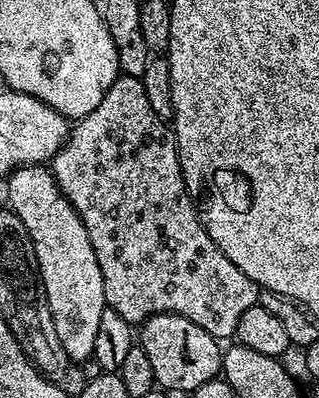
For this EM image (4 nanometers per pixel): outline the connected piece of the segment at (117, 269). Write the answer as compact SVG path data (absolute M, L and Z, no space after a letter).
M127 74L118 77L104 100L88 116L71 125L66 142L48 169L88 232L96 264L100 264L100 276L104 276L104 296L109 309L131 324L141 324L153 314L179 314L192 320L192 324L200 324L213 338L235 337L240 316L258 305L260 288L212 244L212 236L202 227L184 184L177 141L171 127L152 112L141 78Z

